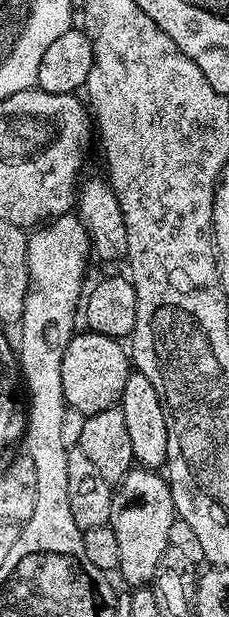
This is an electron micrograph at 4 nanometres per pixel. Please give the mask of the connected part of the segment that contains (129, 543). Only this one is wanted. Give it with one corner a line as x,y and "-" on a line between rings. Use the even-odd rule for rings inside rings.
134,466
114,487
108,525
115,530
115,538
119,542
117,572
129,586
145,586
152,581
159,558
163,558
163,550
169,548
174,519
169,481
160,471

